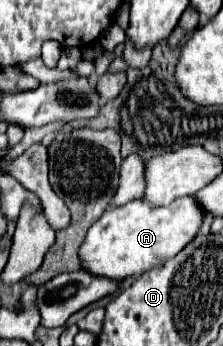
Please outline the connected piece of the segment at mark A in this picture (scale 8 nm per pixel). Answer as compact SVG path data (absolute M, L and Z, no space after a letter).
M196 196L178 198L170 206L148 206L144 198L138 198L124 206L108 208L86 234L80 248L82 268L92 274L124 280L132 274L142 274L154 266L162 266L164 260L174 258L198 236L204 218L204 208L196 202Z

